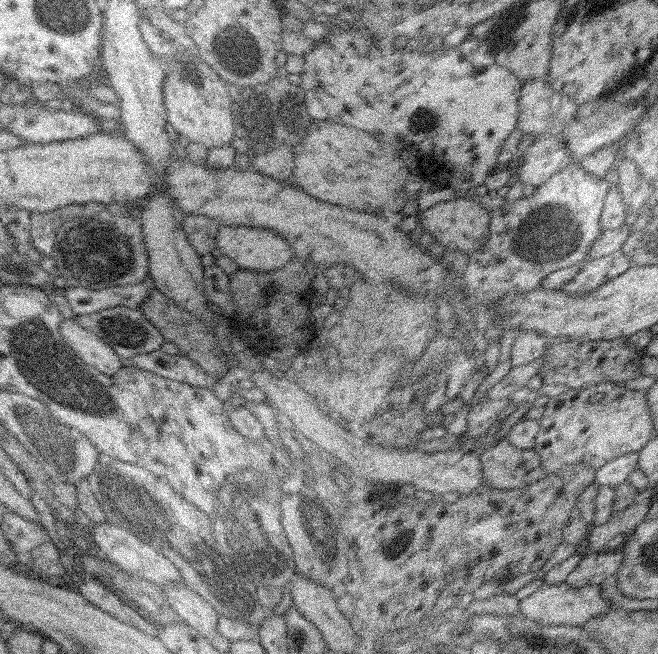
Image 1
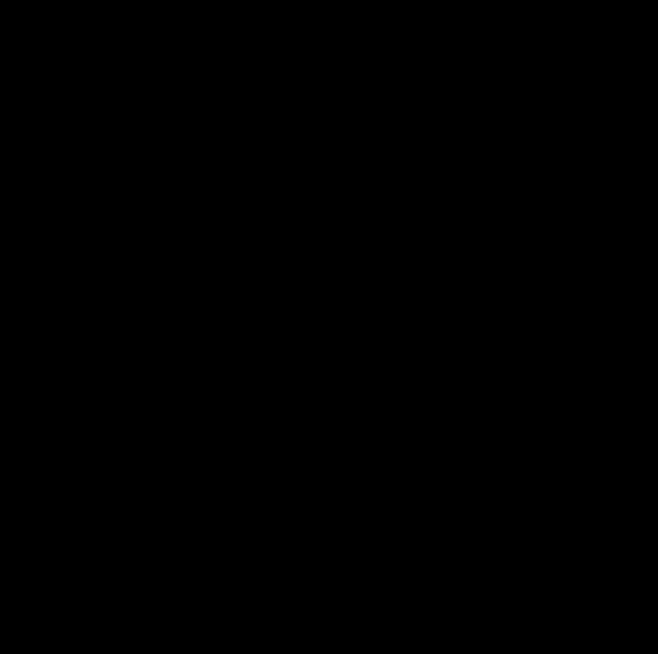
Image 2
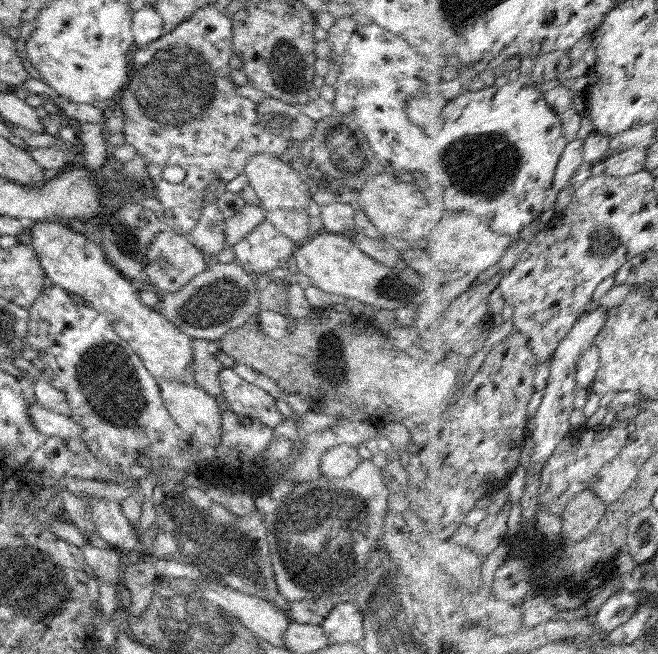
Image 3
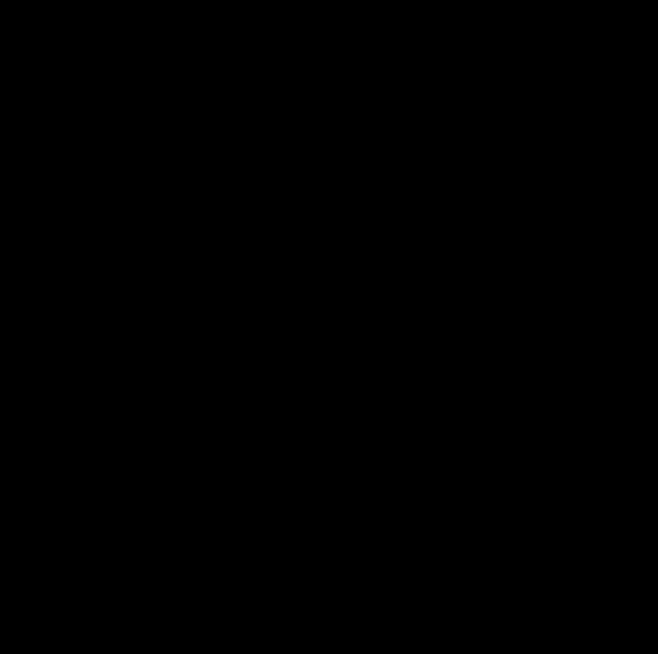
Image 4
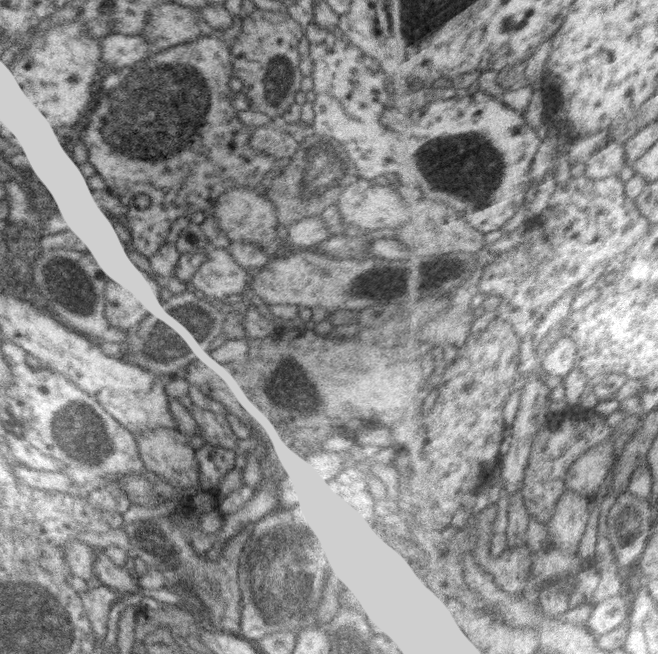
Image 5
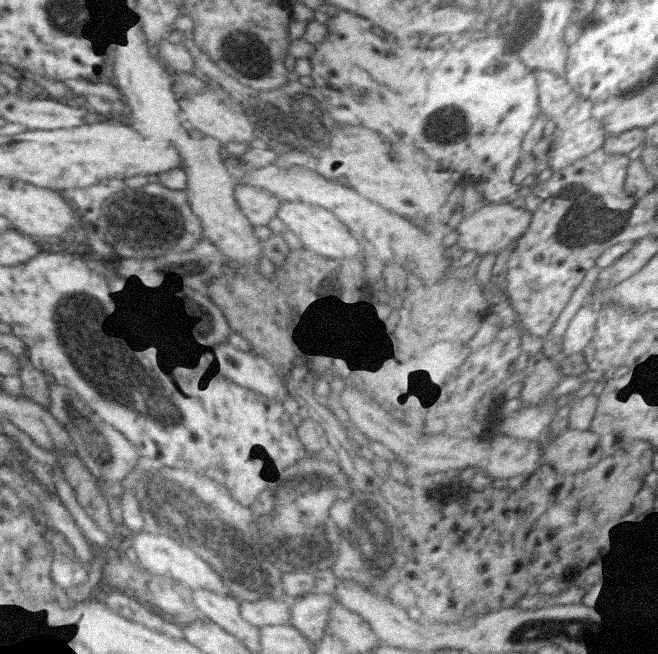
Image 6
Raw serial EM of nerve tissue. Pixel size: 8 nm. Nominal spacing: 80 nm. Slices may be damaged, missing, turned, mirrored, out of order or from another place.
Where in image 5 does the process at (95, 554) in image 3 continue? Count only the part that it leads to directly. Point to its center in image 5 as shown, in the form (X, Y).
(97, 603)

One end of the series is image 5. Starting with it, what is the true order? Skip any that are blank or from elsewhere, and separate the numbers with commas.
5, 3, 6, 1

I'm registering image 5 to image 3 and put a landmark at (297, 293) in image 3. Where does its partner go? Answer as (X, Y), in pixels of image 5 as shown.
(250, 314)

